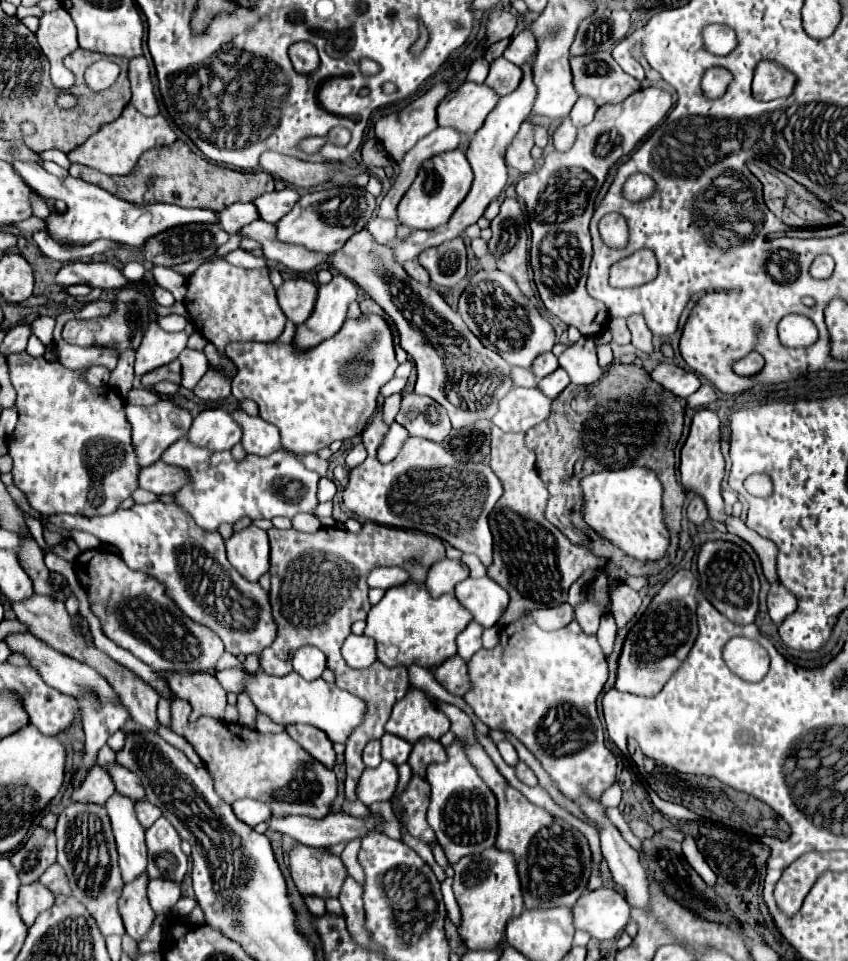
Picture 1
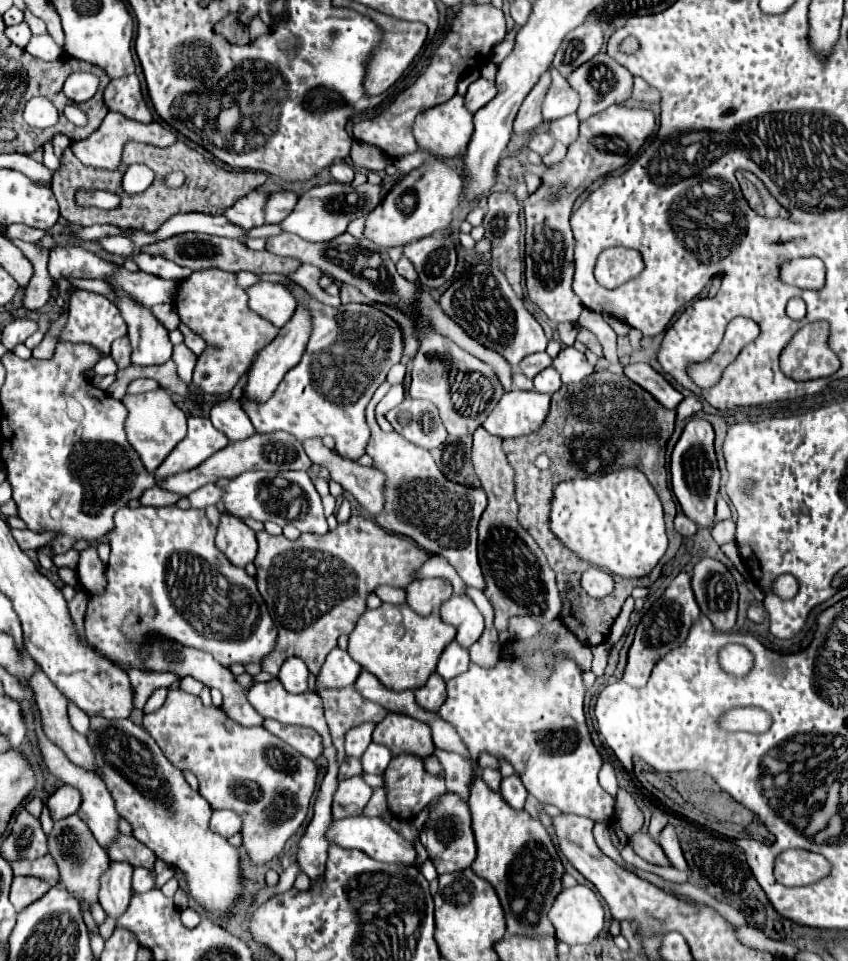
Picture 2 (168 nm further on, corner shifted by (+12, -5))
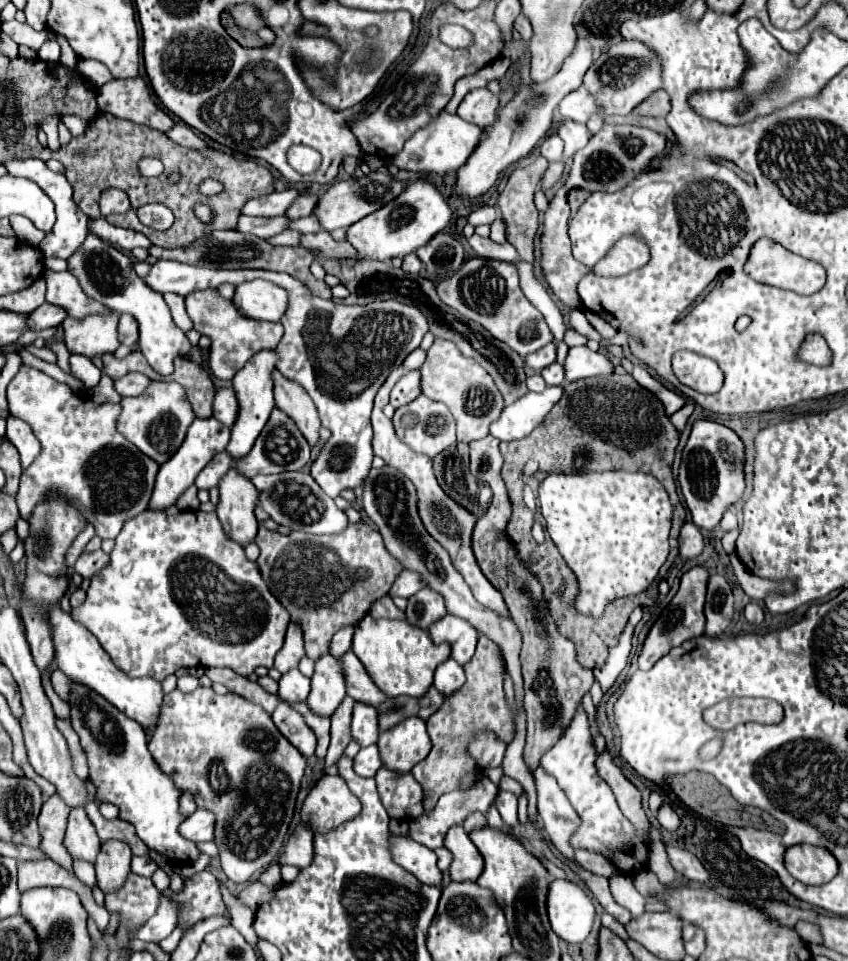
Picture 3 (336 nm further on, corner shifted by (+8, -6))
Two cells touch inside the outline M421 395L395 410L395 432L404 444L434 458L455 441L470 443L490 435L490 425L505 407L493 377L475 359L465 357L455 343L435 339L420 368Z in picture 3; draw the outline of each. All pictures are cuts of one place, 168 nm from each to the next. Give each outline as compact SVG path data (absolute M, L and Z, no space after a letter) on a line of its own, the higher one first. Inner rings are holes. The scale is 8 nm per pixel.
M435 339L420 368L420 390L424 396L442 402L456 423L456 441L470 443L490 435L490 425L505 407L503 395L493 377L475 359L465 357L455 343Z
M422 393L409 404L404 404L395 410L392 424L398 438L404 444L431 458L455 444L456 441L456 423L450 410L442 402L431 400Z

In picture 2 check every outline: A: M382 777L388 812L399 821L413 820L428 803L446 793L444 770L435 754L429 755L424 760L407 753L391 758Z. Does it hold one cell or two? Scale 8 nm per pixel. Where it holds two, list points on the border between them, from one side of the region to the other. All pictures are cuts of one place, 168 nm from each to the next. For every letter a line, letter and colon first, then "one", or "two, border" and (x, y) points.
A: two, border (424, 760), (423, 767), (427, 772), (443, 778)

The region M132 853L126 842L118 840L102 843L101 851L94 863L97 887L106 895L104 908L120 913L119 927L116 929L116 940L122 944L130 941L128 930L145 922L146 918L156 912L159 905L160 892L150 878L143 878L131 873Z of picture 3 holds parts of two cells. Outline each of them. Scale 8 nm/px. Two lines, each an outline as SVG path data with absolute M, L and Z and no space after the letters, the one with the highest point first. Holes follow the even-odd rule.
M118 840L102 843L94 863L97 887L102 894L111 895L125 885L131 873L132 853L126 842Z
M130 873L125 885L114 894L106 895L104 908L120 913L119 927L116 929L116 940L122 944L130 941L128 930L145 922L146 918L156 912L160 892L150 878L143 878Z

